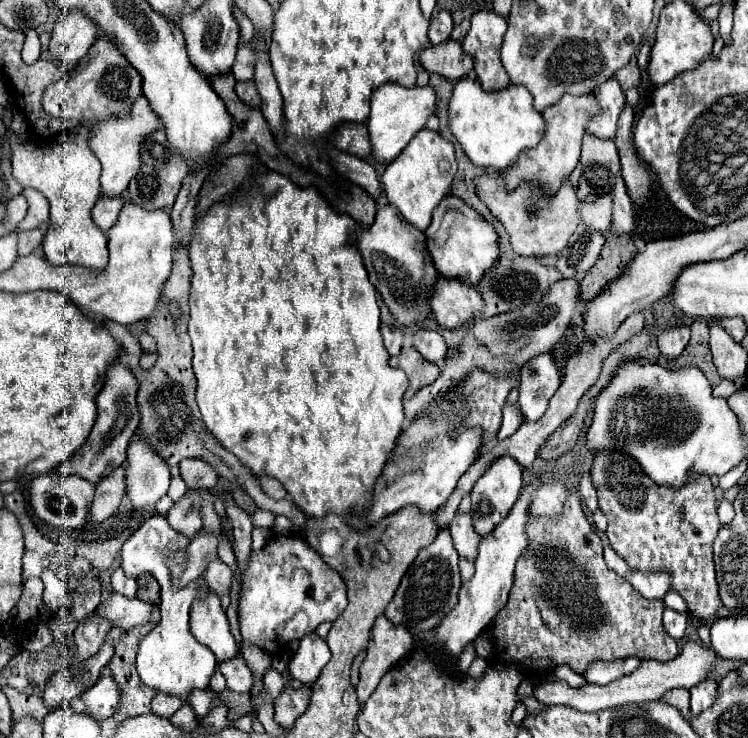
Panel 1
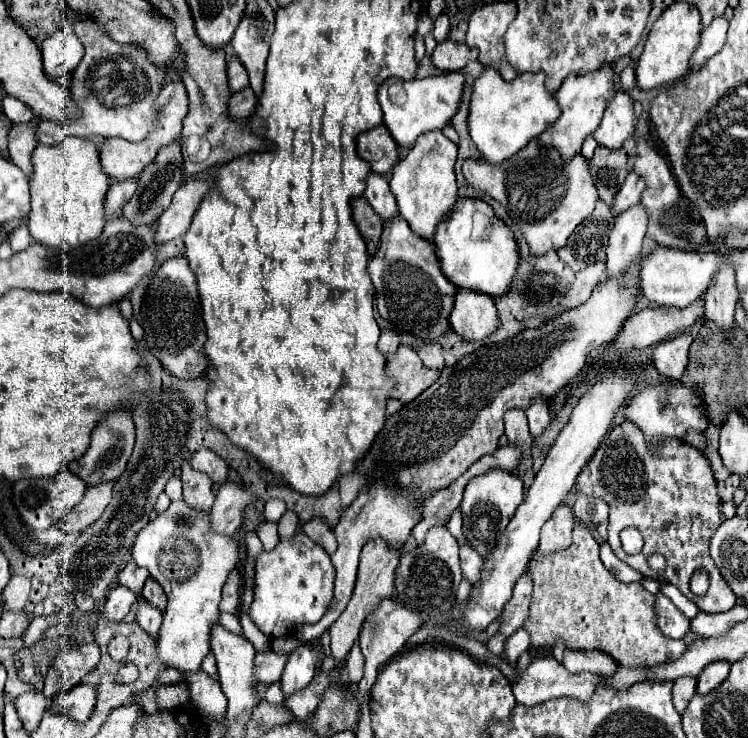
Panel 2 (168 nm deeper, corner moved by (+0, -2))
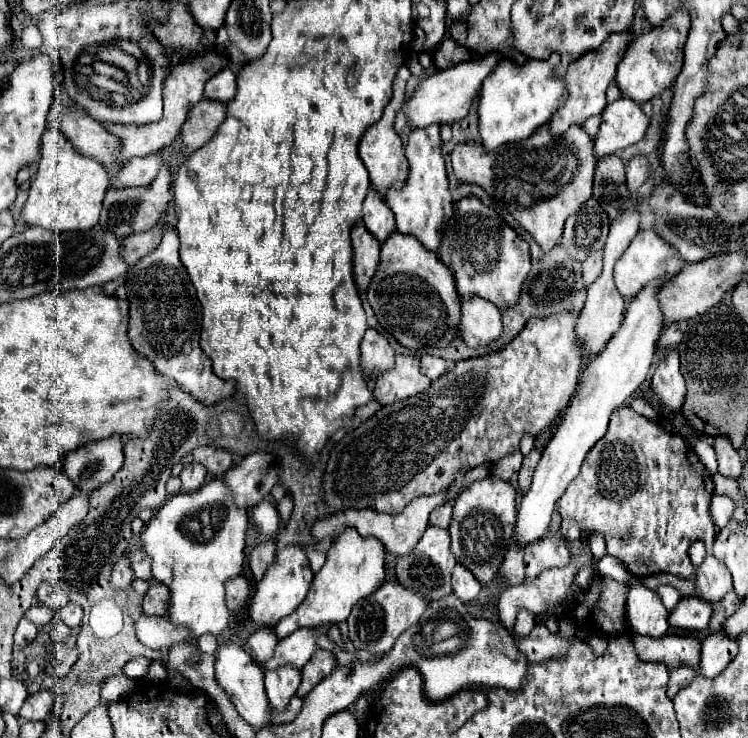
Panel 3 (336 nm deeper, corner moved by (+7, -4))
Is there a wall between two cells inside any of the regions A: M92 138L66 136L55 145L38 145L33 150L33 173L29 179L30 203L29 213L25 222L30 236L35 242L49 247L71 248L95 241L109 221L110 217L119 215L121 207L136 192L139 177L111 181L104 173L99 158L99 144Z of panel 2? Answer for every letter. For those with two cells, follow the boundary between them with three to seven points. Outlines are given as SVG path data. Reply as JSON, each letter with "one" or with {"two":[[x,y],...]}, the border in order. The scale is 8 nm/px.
{"A":{"two":[[111,181],[104,197],[104,210],[110,216]]}}

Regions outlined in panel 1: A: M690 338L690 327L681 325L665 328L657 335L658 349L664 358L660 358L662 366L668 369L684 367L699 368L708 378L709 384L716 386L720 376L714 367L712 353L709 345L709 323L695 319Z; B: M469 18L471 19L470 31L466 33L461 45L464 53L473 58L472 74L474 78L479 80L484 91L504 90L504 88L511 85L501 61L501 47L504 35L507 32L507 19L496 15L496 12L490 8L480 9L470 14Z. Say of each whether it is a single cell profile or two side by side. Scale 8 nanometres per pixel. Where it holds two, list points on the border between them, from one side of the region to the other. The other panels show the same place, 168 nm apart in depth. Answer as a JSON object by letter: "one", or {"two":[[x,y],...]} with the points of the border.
{"A":{"two":[[690,338],[677,356],[667,359]]},"B":"one"}

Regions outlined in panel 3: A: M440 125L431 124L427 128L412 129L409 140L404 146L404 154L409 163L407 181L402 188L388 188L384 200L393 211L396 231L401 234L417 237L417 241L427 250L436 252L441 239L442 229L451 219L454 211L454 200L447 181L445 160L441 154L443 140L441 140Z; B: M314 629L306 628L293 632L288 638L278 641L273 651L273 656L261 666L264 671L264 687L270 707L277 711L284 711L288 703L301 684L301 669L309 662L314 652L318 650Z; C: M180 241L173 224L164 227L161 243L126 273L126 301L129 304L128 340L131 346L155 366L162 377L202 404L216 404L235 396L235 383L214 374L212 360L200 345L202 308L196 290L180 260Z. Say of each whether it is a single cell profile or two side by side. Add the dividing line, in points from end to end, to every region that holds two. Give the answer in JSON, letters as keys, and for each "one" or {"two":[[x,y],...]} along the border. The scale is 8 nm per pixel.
{"A":"one","B":{"two":[[300,669],[286,663],[275,669],[264,671]]},"C":"one"}

